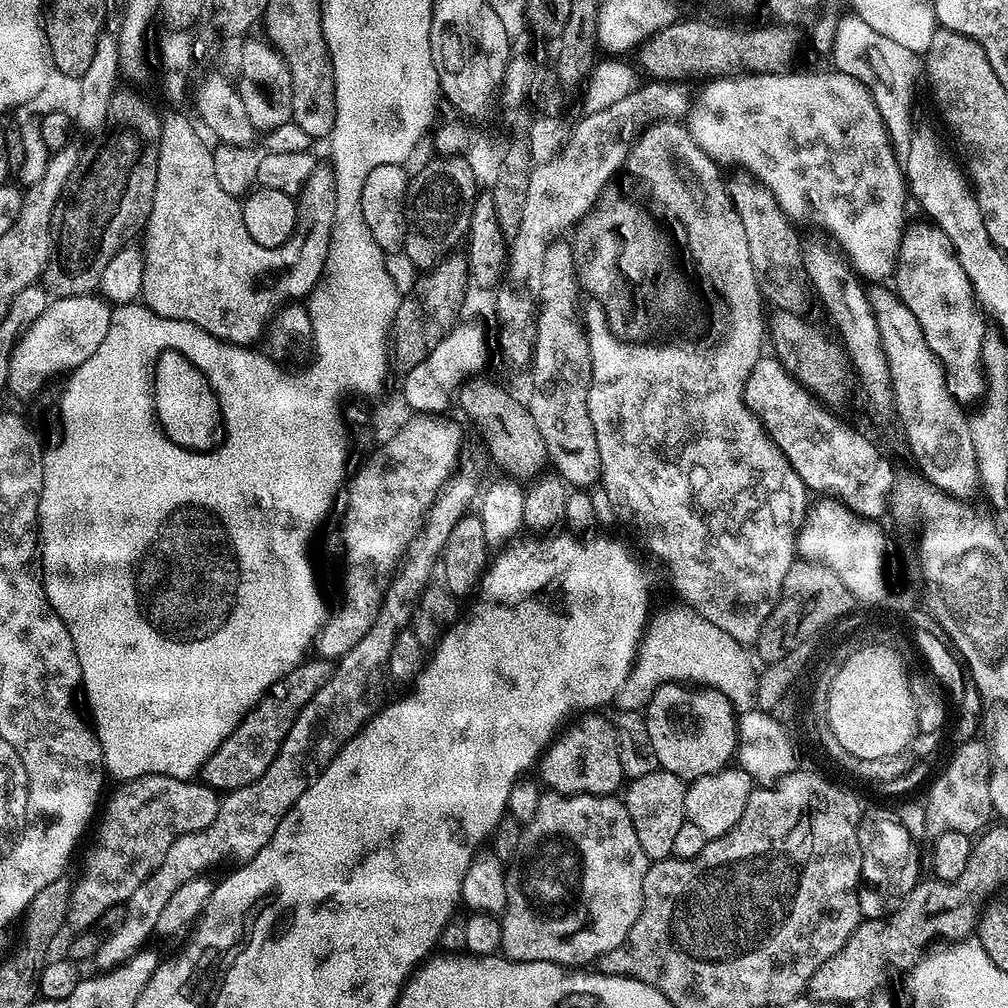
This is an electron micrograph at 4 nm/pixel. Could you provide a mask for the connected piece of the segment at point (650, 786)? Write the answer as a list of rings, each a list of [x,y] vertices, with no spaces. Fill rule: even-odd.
[[[657,770],[650,774],[642,774],[642,778],[637,780],[629,779],[623,789],[622,799],[630,814],[630,822],[634,822],[634,834],[638,834],[638,843],[649,861],[669,859],[674,850],[674,838],[686,819],[686,782],[674,774]]]

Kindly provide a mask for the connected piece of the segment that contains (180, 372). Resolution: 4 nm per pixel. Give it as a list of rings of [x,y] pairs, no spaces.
[[[164,352],[152,372],[152,396],[156,400],[156,421],[160,429],[180,448],[210,452],[224,442],[224,419],[220,403],[207,378],[182,354]]]

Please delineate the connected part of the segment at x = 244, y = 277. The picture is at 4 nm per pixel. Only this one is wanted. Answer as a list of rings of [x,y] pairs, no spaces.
[[[182,111],[165,112],[160,116],[160,149],[154,202],[142,229],[142,303],[162,318],[194,322],[194,326],[198,326],[204,333],[214,334],[228,344],[255,345],[255,340],[264,332],[264,323],[267,325],[273,319],[277,308],[283,302],[299,301],[307,297],[323,275],[336,205],[334,170],[331,163],[317,162],[296,200],[294,234],[290,234],[290,238],[277,248],[258,246],[258,242],[246,234],[241,201],[226,194],[226,190],[218,186],[212,148],[204,145],[203,138],[180,113]]]

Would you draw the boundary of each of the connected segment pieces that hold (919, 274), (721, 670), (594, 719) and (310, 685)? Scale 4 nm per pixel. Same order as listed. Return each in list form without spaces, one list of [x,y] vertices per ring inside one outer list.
[[[931,222],[909,223],[900,239],[896,255],[894,291],[902,303],[918,318],[922,334],[942,362],[950,394],[958,402],[972,400],[985,391],[986,381],[980,367],[980,350],[984,344],[985,313],[976,301],[966,270],[956,257],[954,246],[947,234]]]
[[[679,606],[680,608],[668,608],[660,613],[658,613],[653,619],[652,617],[649,619],[647,626],[641,636],[641,641],[637,647],[637,651],[635,653],[635,659],[632,666],[632,670],[627,676],[626,682],[623,684],[622,688],[617,692],[615,700],[645,700],[648,704],[649,698],[655,694],[657,689],[659,689],[664,684],[670,683],[683,683],[683,684],[691,684],[694,686],[701,686],[711,691],[717,691],[721,696],[724,696],[729,703],[733,702],[733,700],[752,700],[752,693],[754,692],[754,670],[752,670],[749,666],[747,657],[732,640],[724,630],[718,629],[716,626],[710,628],[710,626],[706,626],[706,621],[701,618],[695,611],[687,606]]]
[[[604,714],[581,715],[577,724],[569,723],[544,749],[538,769],[553,793],[562,796],[610,796],[621,791],[626,777],[618,758],[616,725],[609,717],[607,720],[600,715]]]
[[[305,659],[294,670],[290,670],[290,674],[274,682],[272,689],[256,703],[256,707],[250,709],[243,716],[242,722],[221,739],[218,750],[214,750],[210,758],[204,761],[203,783],[217,793],[227,794],[242,786],[250,786],[250,782],[266,774],[266,766],[274,762],[286,734],[290,734],[290,726],[303,710],[300,700],[310,702],[310,698],[314,698],[314,694],[318,694],[318,690],[322,690],[322,686],[326,686],[326,682],[332,677],[333,661],[312,659]]]

